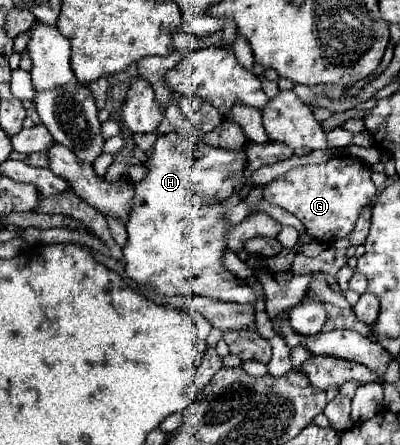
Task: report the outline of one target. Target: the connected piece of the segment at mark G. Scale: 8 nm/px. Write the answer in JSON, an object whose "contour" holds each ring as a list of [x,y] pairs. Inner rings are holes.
{"contour":[[[336,156],[324,164],[298,166],[288,170],[286,174],[274,178],[264,186],[264,200],[292,212],[318,242],[332,244],[338,238],[346,238],[362,208],[372,206],[376,200],[376,186],[370,178],[372,170],[358,158],[352,156]]]}

